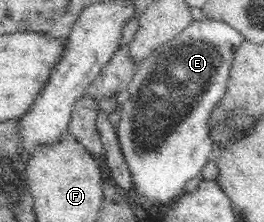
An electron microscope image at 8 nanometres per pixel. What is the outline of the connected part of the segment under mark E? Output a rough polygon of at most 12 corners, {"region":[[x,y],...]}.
{"region":[[209,16],[136,67],[116,128],[159,206],[217,141],[238,30]]}

